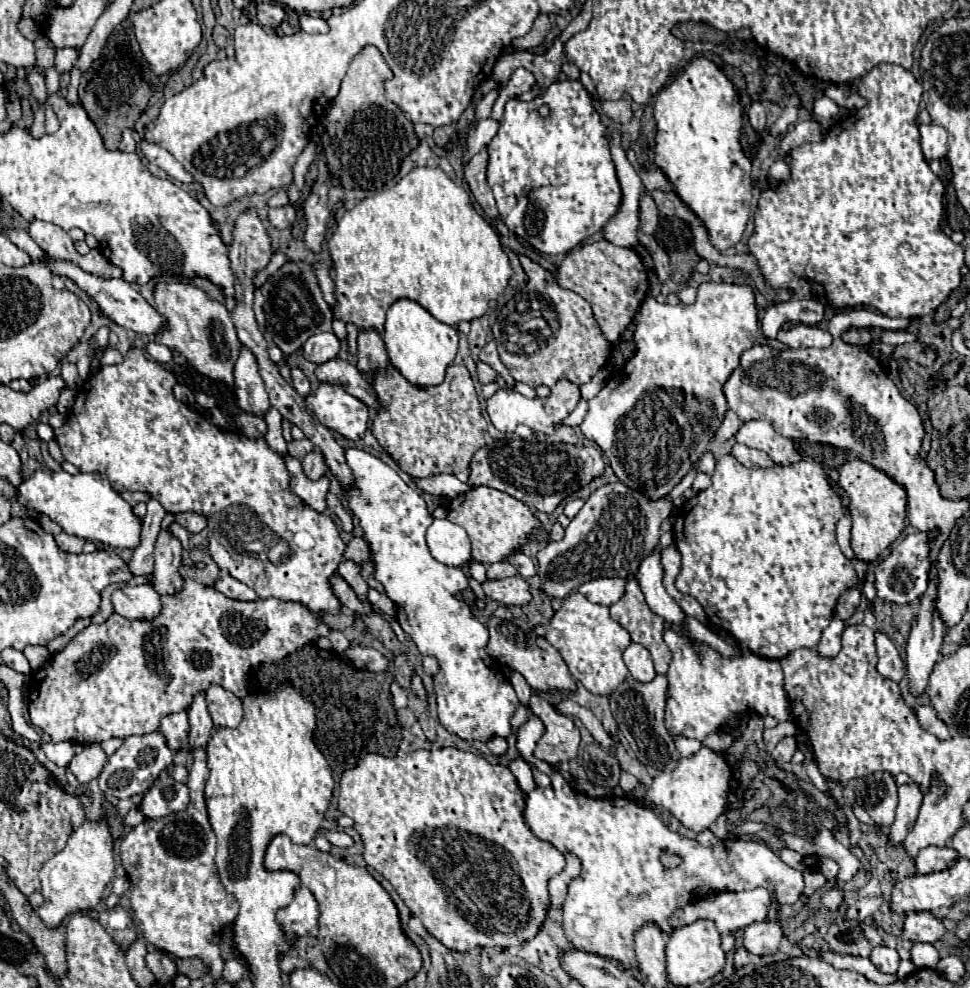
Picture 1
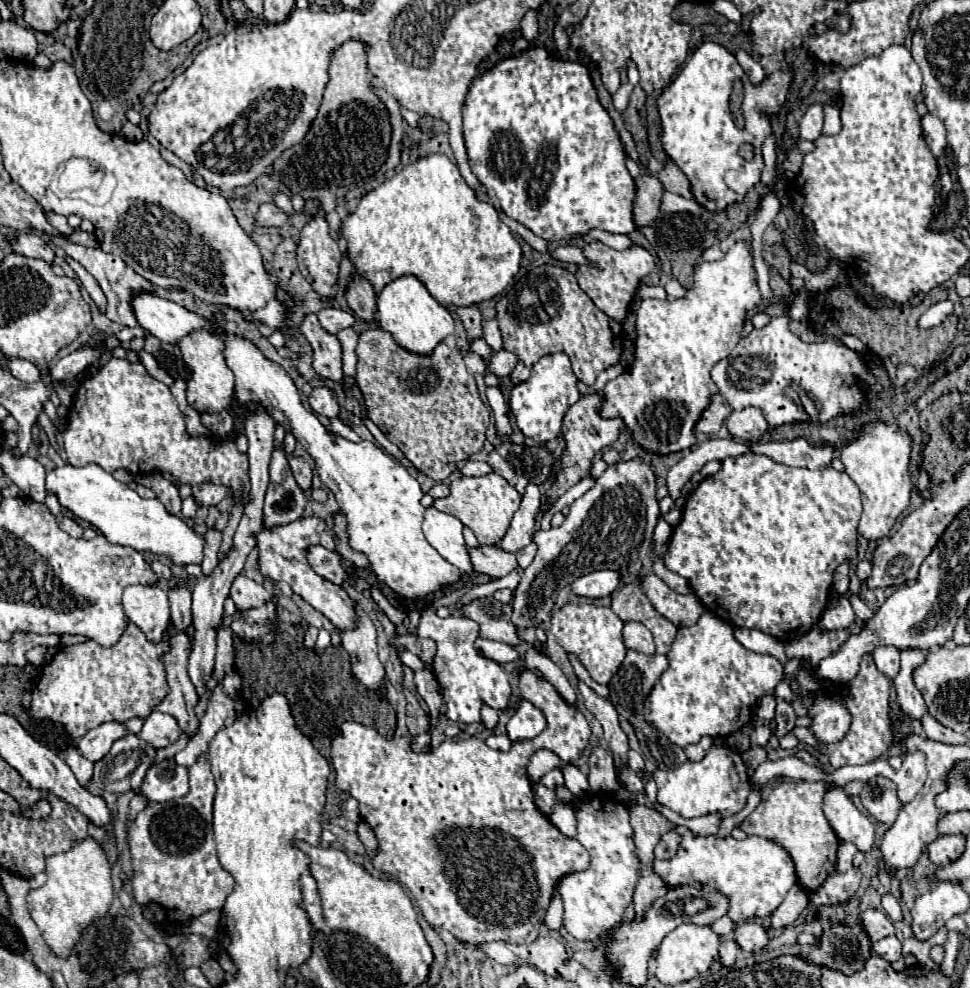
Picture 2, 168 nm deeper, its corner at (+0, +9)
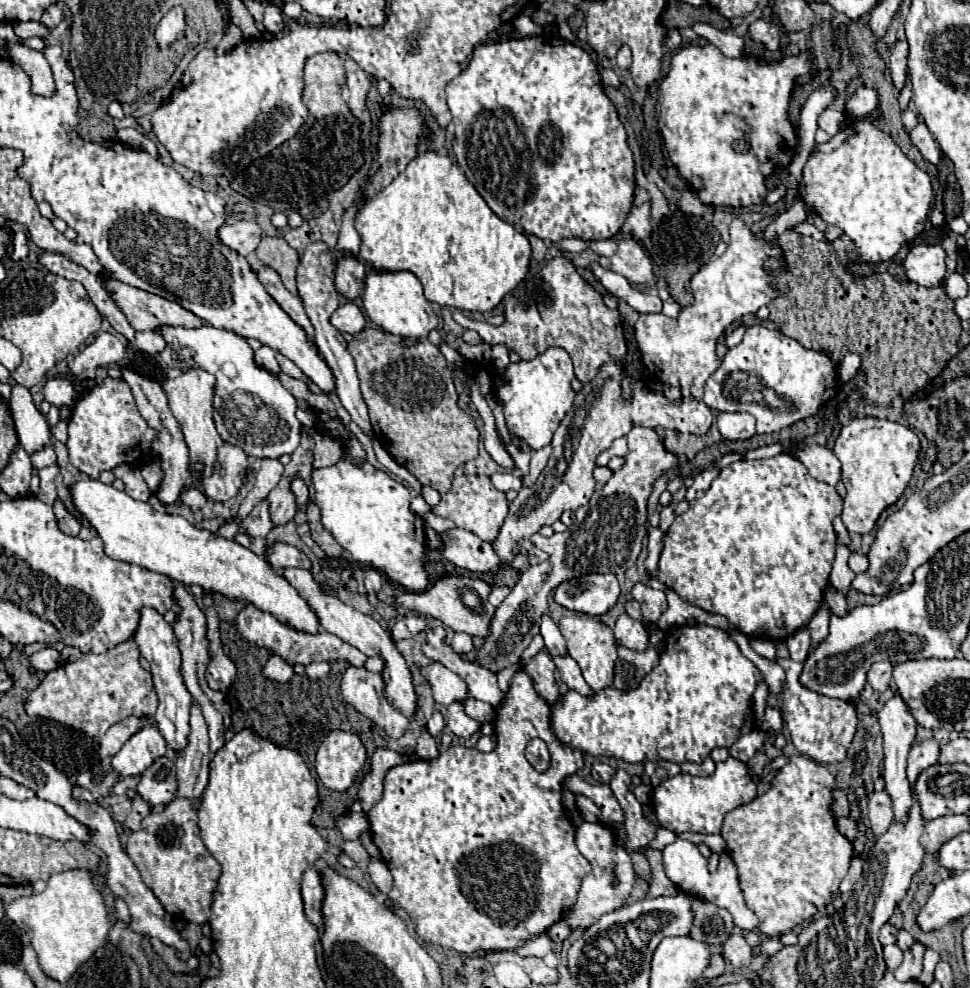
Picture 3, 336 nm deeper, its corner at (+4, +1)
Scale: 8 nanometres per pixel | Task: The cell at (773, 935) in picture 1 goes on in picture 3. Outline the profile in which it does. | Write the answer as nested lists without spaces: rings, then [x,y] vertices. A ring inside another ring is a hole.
[[[731,934],[729,940],[723,944],[723,958],[735,968],[747,968],[753,958],[753,948],[745,942],[743,936]]]

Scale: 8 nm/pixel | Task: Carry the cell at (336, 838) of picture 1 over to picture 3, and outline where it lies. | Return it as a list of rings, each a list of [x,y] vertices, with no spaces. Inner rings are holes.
[[[371,860],[369,862],[369,874],[371,874],[371,880],[375,882],[375,886],[383,894],[389,894],[389,890],[393,888],[393,876],[391,876],[387,864],[385,862],[377,862],[377,860]]]

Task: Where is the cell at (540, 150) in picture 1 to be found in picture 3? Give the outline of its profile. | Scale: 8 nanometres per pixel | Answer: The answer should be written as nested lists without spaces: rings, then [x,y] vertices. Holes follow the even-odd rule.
[[[543,34],[543,36],[503,40],[503,42],[483,42],[473,50],[469,66],[447,84],[447,104],[453,114],[453,124],[455,124],[453,152],[457,156],[457,164],[465,172],[467,180],[475,186],[475,190],[489,204],[489,208],[501,220],[515,224],[525,234],[535,234],[537,238],[547,240],[547,242],[559,242],[563,238],[607,240],[619,232],[619,228],[623,226],[623,220],[627,218],[633,206],[633,192],[635,192],[633,154],[627,144],[627,130],[623,122],[619,120],[617,108],[603,92],[597,64],[591,60],[591,56],[585,50],[581,50],[579,46],[567,42],[565,38],[557,34]]]

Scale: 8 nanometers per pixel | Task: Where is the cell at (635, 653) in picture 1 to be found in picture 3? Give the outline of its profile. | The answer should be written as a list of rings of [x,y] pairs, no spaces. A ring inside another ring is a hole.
[[[621,614],[617,618],[613,632],[615,632],[615,640],[631,650],[645,650],[647,648],[647,642],[649,642],[647,628],[643,626],[643,622],[633,620],[627,614]]]

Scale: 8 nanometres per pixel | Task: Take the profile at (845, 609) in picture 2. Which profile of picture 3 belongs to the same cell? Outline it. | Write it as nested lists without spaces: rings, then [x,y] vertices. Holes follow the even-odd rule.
[[[839,590],[825,592],[825,602],[827,602],[827,606],[833,610],[833,614],[837,614],[837,616],[845,616],[845,614],[847,614],[845,596],[843,596]]]

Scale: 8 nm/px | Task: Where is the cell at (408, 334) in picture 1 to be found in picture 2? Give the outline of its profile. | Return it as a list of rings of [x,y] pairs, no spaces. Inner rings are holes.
[[[401,276],[383,288],[383,292],[377,298],[377,322],[383,330],[391,332],[399,346],[419,356],[433,354],[439,342],[455,334],[455,322],[449,310],[437,304],[435,298],[415,276]]]

